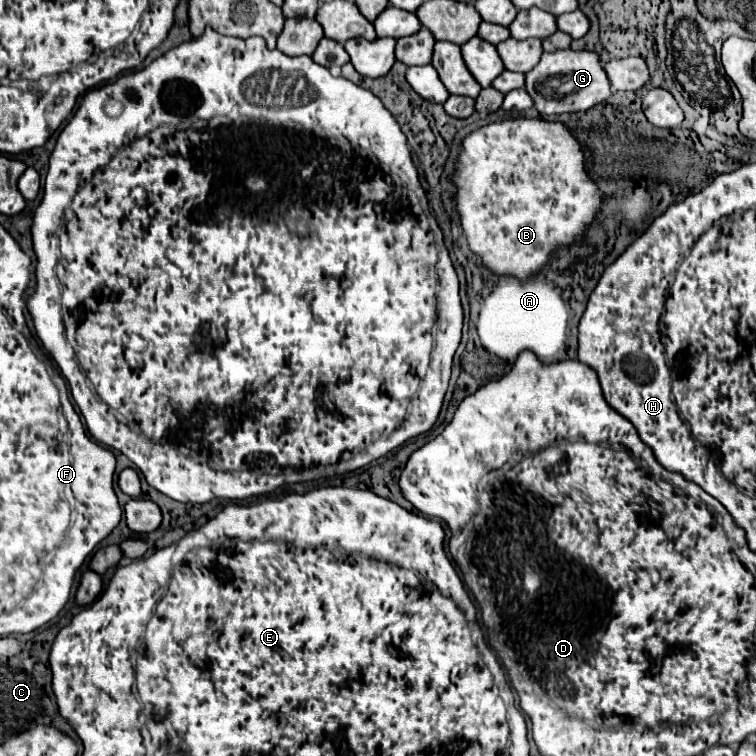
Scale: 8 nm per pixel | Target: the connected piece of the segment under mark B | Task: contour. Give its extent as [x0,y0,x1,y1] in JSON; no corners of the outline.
[456,118,602,278]

